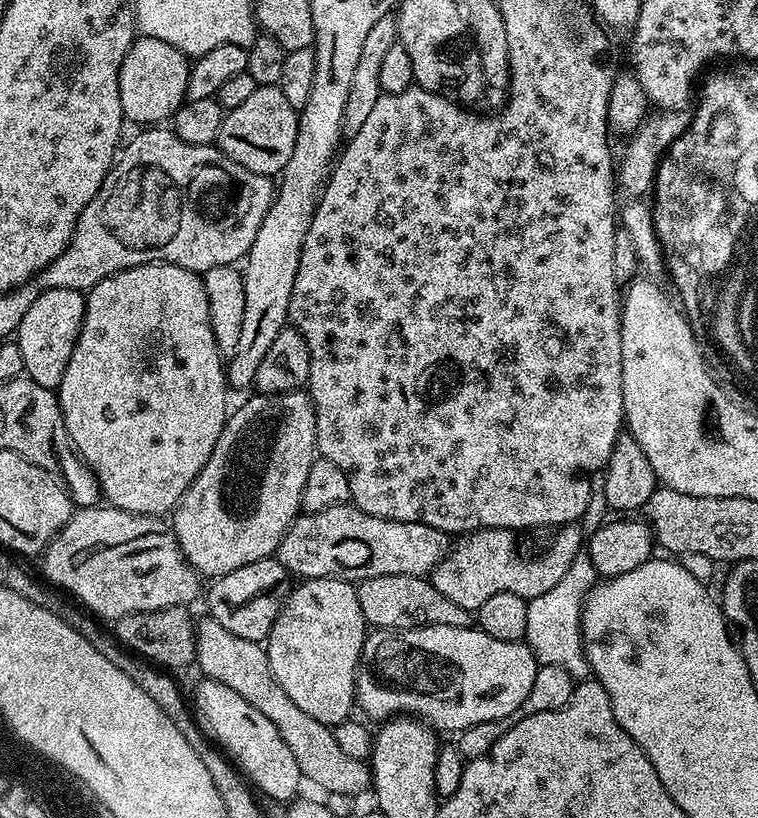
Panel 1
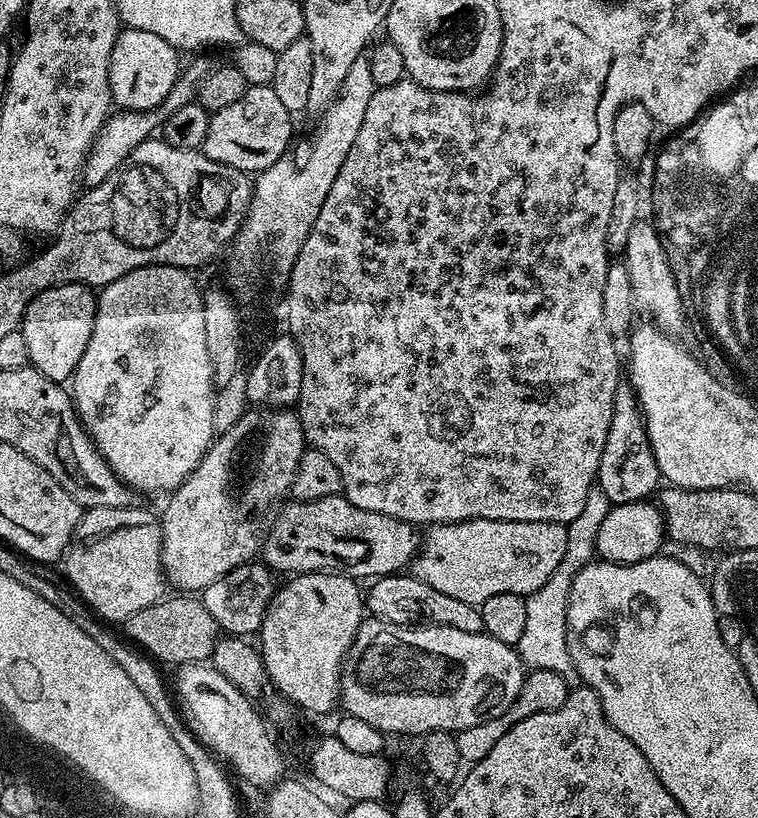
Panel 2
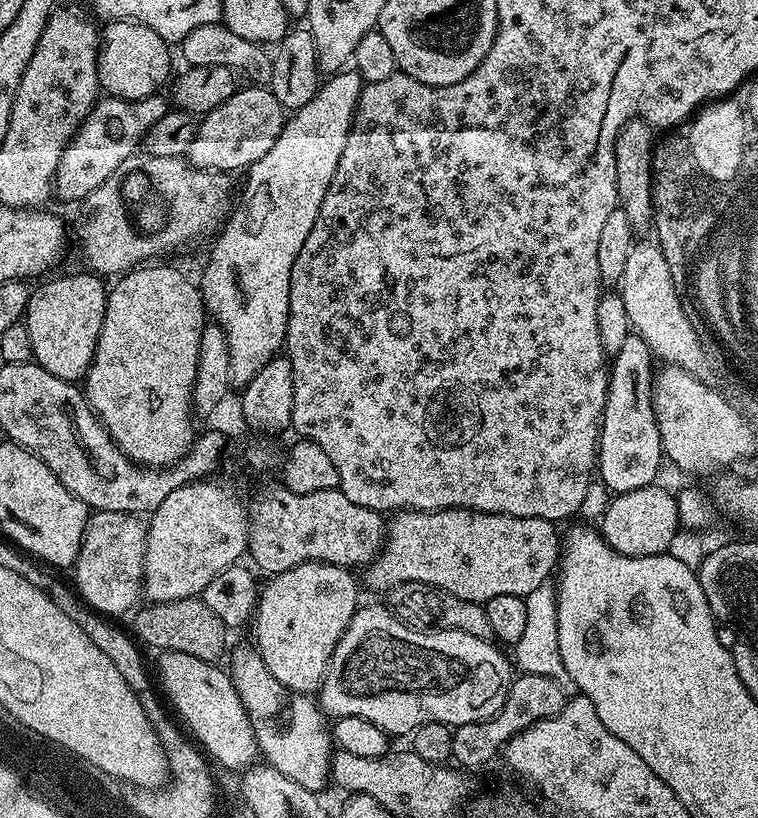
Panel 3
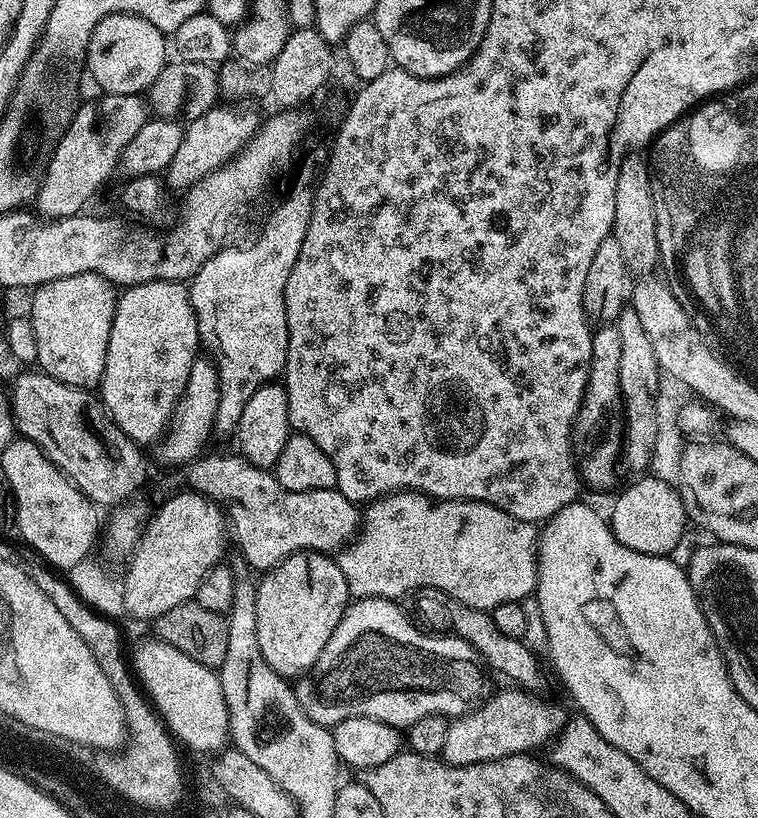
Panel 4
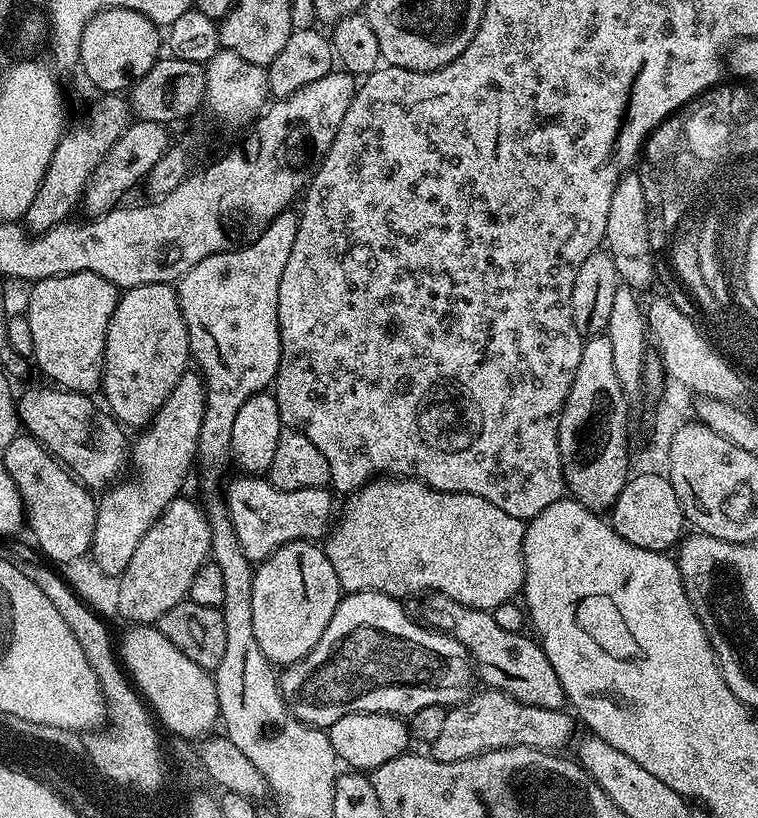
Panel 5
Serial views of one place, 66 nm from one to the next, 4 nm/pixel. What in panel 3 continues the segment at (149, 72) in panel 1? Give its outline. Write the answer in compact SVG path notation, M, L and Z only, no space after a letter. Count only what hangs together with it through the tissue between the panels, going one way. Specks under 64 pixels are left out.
M113 20L105 23L98 54L98 78L101 89L107 95L123 100L141 100L157 95L158 90L163 89L160 87L164 83L167 85L173 75L172 56L168 53L168 48L169 41L163 40L154 30L132 20Z

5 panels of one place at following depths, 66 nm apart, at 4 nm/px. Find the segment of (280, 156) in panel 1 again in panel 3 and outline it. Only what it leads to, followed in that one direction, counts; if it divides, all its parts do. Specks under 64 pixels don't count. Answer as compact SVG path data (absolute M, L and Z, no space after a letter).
M241 87L222 106L210 110L196 125L194 140L190 142L187 161L196 168L207 172L226 172L246 170L258 158L266 158L278 142L278 134L282 134L286 109L274 98L271 87Z

